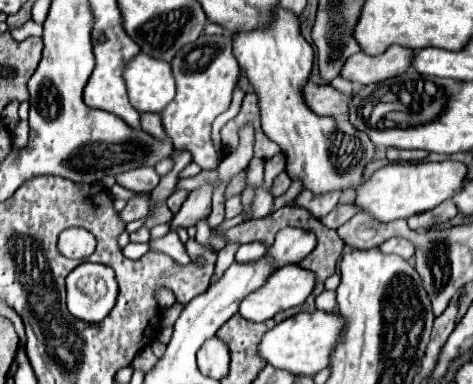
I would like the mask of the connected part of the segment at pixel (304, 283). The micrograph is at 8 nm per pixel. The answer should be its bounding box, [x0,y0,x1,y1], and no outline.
[239,266,315,322]

